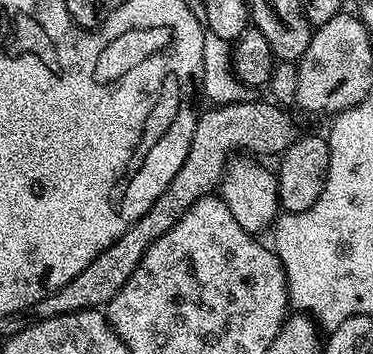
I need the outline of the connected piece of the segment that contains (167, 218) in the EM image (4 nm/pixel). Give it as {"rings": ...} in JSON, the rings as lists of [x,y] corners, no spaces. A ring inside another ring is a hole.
{"rings":[[[251,100],[230,103],[228,106],[213,105],[208,109],[210,110],[205,114],[201,113],[197,117],[194,136],[190,140],[190,152],[186,152],[184,166],[178,172],[178,176],[174,176],[166,192],[162,192],[162,196],[154,200],[152,207],[133,226],[126,228],[124,235],[113,246],[106,248],[106,252],[102,252],[94,261],[86,264],[86,268],[78,272],[78,276],[74,276],[70,284],[38,300],[38,304],[34,304],[30,311],[32,322],[50,320],[54,316],[79,310],[100,310],[107,307],[108,302],[114,300],[114,296],[118,296],[122,284],[130,280],[134,268],[138,268],[142,256],[146,254],[146,248],[150,248],[150,244],[154,244],[158,236],[170,232],[170,228],[198,199],[211,195],[219,187],[224,180],[230,156],[237,152],[279,156],[298,136],[296,122],[288,115],[289,111],[271,100]]]}

